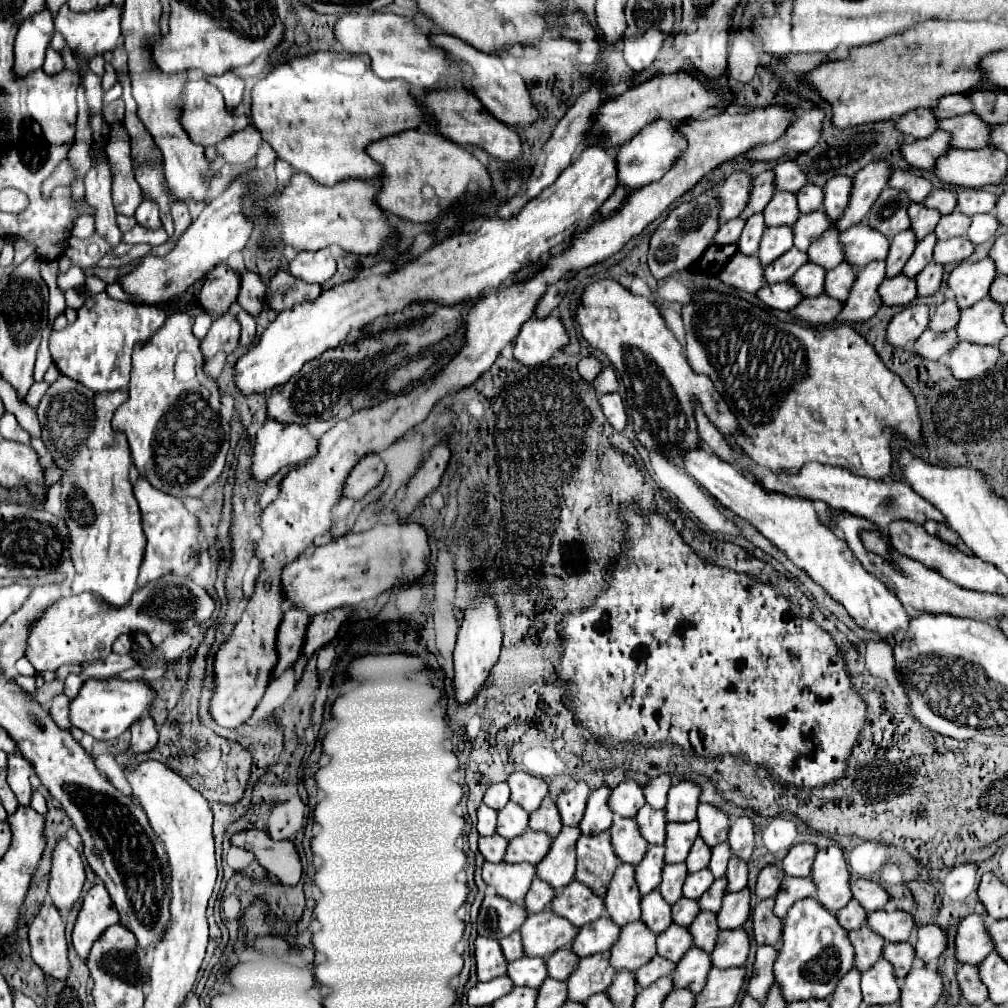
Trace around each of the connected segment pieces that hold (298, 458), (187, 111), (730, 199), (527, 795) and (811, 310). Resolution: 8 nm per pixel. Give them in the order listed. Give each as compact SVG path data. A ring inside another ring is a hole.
M267 420L263 428L257 432L255 446L253 446L253 464L251 464L251 478L257 482L265 482L275 476L283 466L297 466L317 454L317 440L307 432L305 426L299 424L277 424Z
M189 86L189 94L183 96L181 124L195 144L213 146L245 128L247 122L247 116L239 118L225 110L223 96L215 86Z
M733 172L731 176L727 176L723 180L721 186L715 188L715 196L719 198L719 222L727 222L731 218L737 218L749 198L749 190L751 190L751 176L747 176L745 172Z
M513 772L507 784L511 788L511 800L527 812L535 812L547 796L547 782L527 772Z
M823 294L815 298L803 298L795 308L789 310L789 314L809 324L829 324L835 320L841 308L843 308L843 302L837 302Z

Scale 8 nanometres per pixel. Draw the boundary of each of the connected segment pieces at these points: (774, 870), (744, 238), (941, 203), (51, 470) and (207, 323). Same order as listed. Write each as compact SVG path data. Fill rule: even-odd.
M771 864L771 866L765 866L759 876L757 876L757 886L755 886L755 896L757 898L771 898L779 892L781 888L781 882L783 882L785 874L781 872L779 866Z
M755 214L747 220L739 240L737 240L737 252L747 254L747 256L755 256L759 242L761 242L761 234L765 232L765 224L763 224L763 214Z
M937 188L927 196L927 200L923 204L927 208L939 210L941 214L951 214L955 210L955 206L957 206L957 194L953 190L949 190L949 188Z
M51 462L47 468L43 468L43 486L45 486L45 490L49 490L55 484L59 484L61 478L63 478L63 474L65 472L55 462Z
M207 313L199 314L195 319L192 328L194 335L198 339L203 339L207 335L207 332L209 331L212 323L213 319L209 314Z

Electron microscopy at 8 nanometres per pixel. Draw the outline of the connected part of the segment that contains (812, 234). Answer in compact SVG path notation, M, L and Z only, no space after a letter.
M823 210L811 212L811 214L801 214L799 220L793 224L795 248L799 248L801 252L807 252L809 244L813 240L817 240L829 226L831 226L831 222L827 220Z

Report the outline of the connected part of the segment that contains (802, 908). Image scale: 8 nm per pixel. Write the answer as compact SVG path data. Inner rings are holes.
M803 898L793 904L793 908L783 918L781 940L783 940L783 944L781 944L781 948L777 952L777 960L773 964L773 976L781 988L781 996L785 998L787 1004L799 1002L799 1000L809 1000L809 998L823 1000L823 998L831 996L837 982L853 968L853 946L849 944L847 930L839 928L837 918L831 912L827 912L815 898Z

